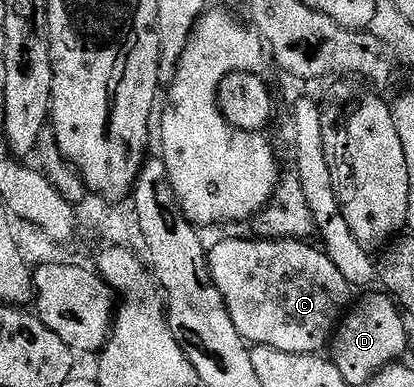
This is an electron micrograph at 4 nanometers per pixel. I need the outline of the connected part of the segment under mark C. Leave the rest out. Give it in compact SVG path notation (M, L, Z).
M246 236L225 238L208 247L209 271L215 280L215 288L219 288L227 304L227 312L231 312L231 320L246 343L270 346L279 352L292 354L316 354L324 351L324 346L326 349L330 345L334 330L350 309L355 290L345 279L343 272L339 272L339 268L331 264L324 249L316 245L308 246L309 244L308 241L294 238L258 240Z

